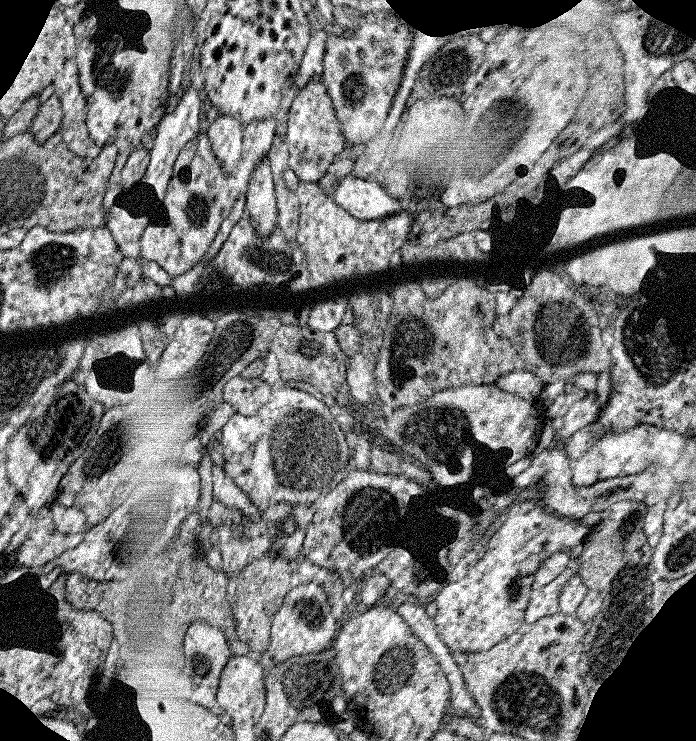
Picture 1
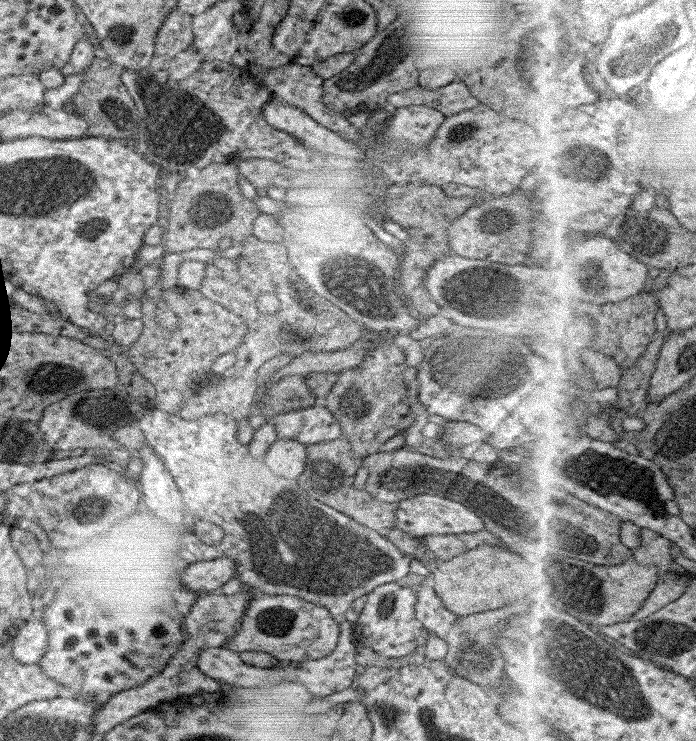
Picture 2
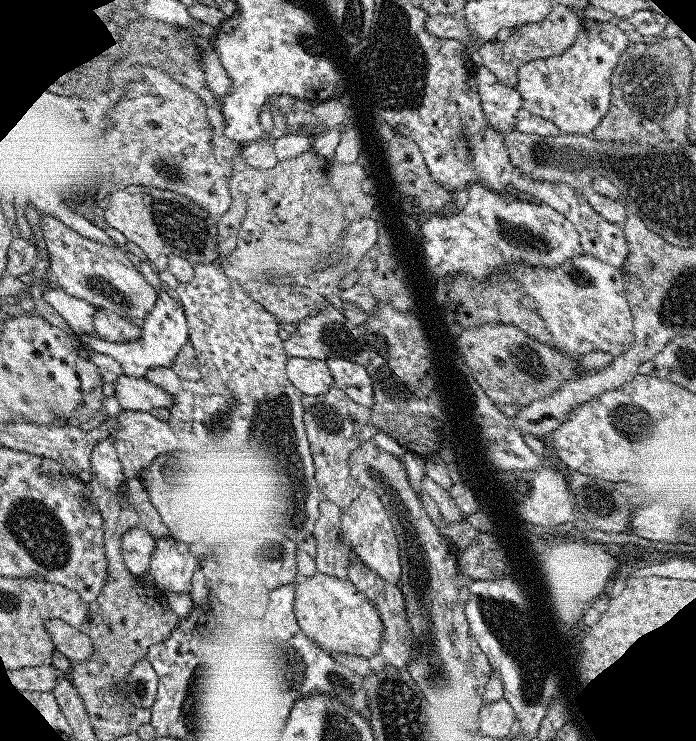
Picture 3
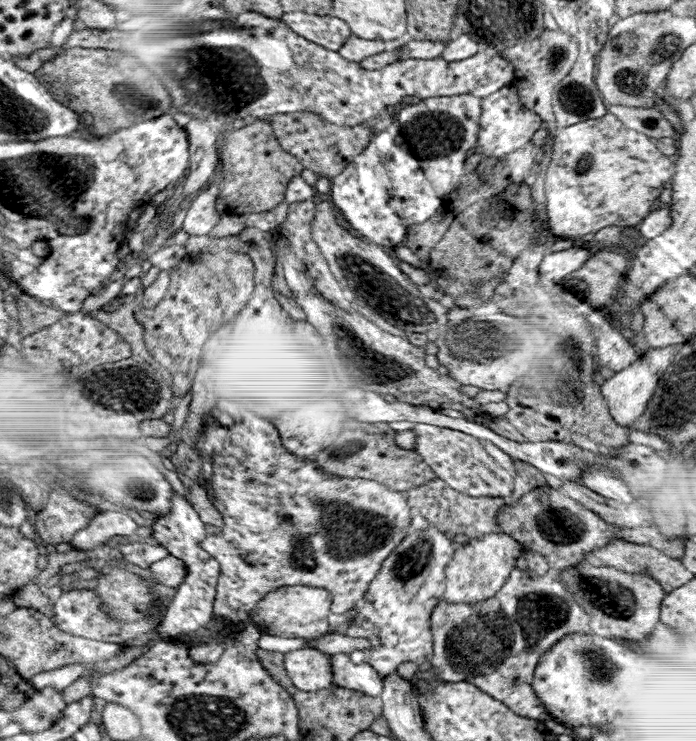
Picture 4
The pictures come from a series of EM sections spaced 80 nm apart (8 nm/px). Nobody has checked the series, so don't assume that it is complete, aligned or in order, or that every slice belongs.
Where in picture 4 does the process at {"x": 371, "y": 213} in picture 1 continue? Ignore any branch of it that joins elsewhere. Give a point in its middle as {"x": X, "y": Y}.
{"x": 177, "y": 536}

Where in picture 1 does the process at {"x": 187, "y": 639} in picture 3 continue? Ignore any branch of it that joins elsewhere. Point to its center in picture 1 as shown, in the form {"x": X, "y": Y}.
{"x": 40, "y": 297}

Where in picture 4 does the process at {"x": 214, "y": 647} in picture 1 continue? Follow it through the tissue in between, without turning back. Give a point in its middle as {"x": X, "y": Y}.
{"x": 628, "y": 393}

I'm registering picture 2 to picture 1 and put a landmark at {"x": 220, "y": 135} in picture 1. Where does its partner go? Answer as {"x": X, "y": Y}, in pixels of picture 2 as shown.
{"x": 207, "y": 627}

